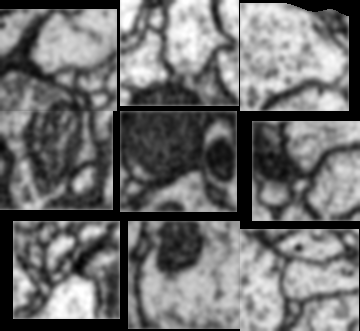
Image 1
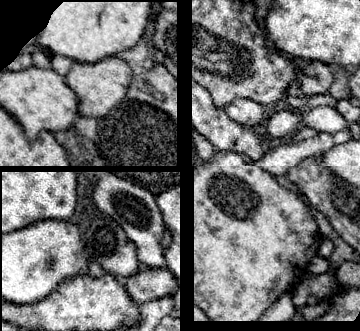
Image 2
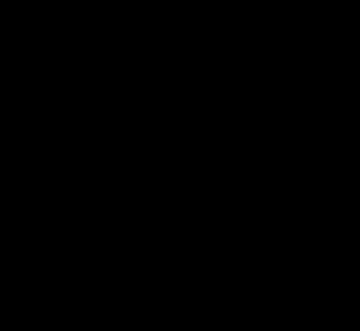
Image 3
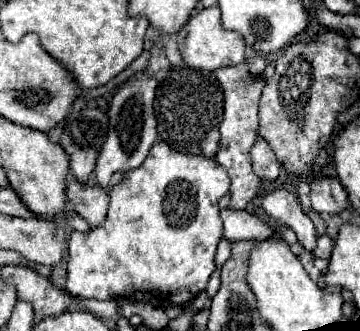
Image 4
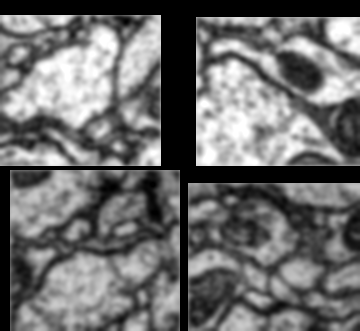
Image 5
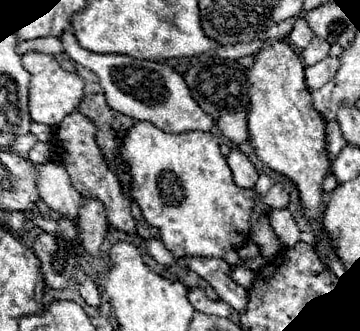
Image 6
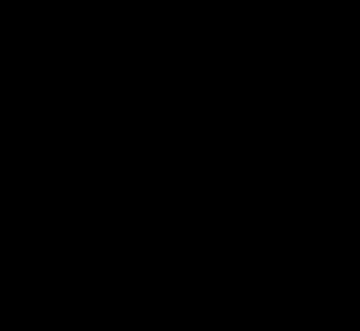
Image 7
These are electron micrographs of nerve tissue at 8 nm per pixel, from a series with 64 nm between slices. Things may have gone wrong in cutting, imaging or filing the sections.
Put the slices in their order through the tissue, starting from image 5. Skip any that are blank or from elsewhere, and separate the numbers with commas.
5, 6, 4, 2, 1

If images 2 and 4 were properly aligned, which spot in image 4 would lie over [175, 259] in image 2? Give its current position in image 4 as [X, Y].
[116, 198]

